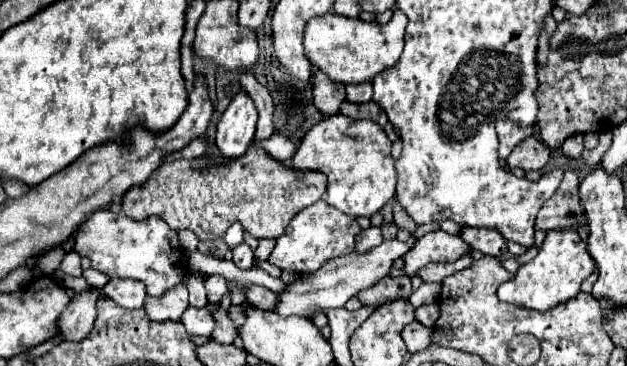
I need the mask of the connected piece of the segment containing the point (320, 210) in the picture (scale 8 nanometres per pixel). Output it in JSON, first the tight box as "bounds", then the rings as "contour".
{"bounds":[268,200,362,274],"contour":[[[318,200],[316,204],[304,208],[302,212],[298,212],[292,218],[286,232],[276,240],[276,248],[270,254],[268,262],[282,268],[282,270],[294,270],[298,274],[314,272],[326,260],[354,252],[356,238],[358,238],[360,232],[362,232],[362,228],[358,226],[358,222],[354,218],[350,218],[344,212],[332,208],[324,200]]]}

